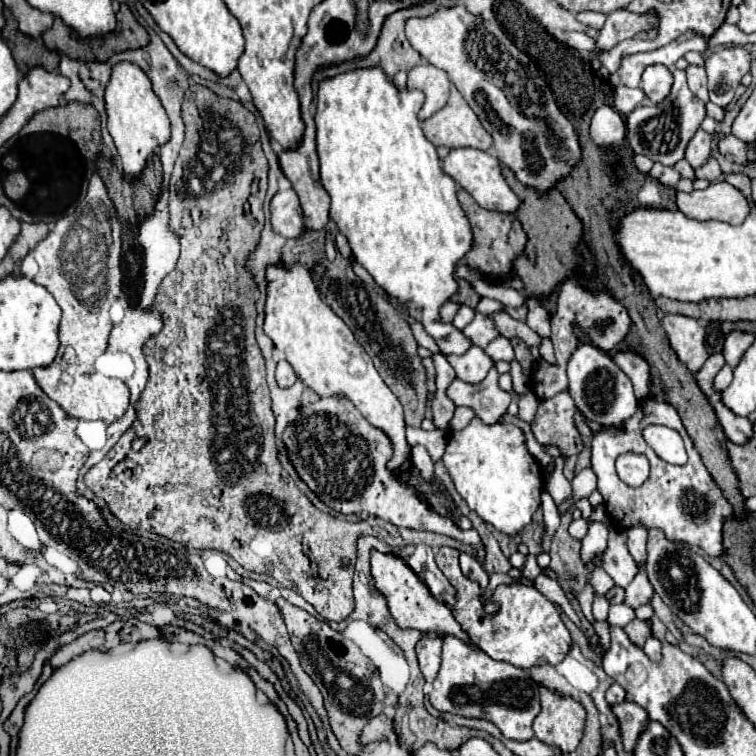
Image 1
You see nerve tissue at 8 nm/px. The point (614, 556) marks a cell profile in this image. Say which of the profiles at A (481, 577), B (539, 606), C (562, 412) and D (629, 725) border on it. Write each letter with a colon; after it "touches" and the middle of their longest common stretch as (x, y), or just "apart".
A: apart
B: apart
C: apart
D: apart

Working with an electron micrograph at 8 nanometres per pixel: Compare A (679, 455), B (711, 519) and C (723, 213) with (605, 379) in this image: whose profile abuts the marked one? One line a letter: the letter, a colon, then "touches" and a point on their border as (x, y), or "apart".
A: apart
B: touches (624, 420)
C: apart

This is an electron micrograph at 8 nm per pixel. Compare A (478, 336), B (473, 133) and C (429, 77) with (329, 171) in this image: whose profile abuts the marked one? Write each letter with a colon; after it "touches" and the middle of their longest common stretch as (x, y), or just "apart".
A: touches (466, 336)
B: touches (425, 136)
C: touches (423, 101)

